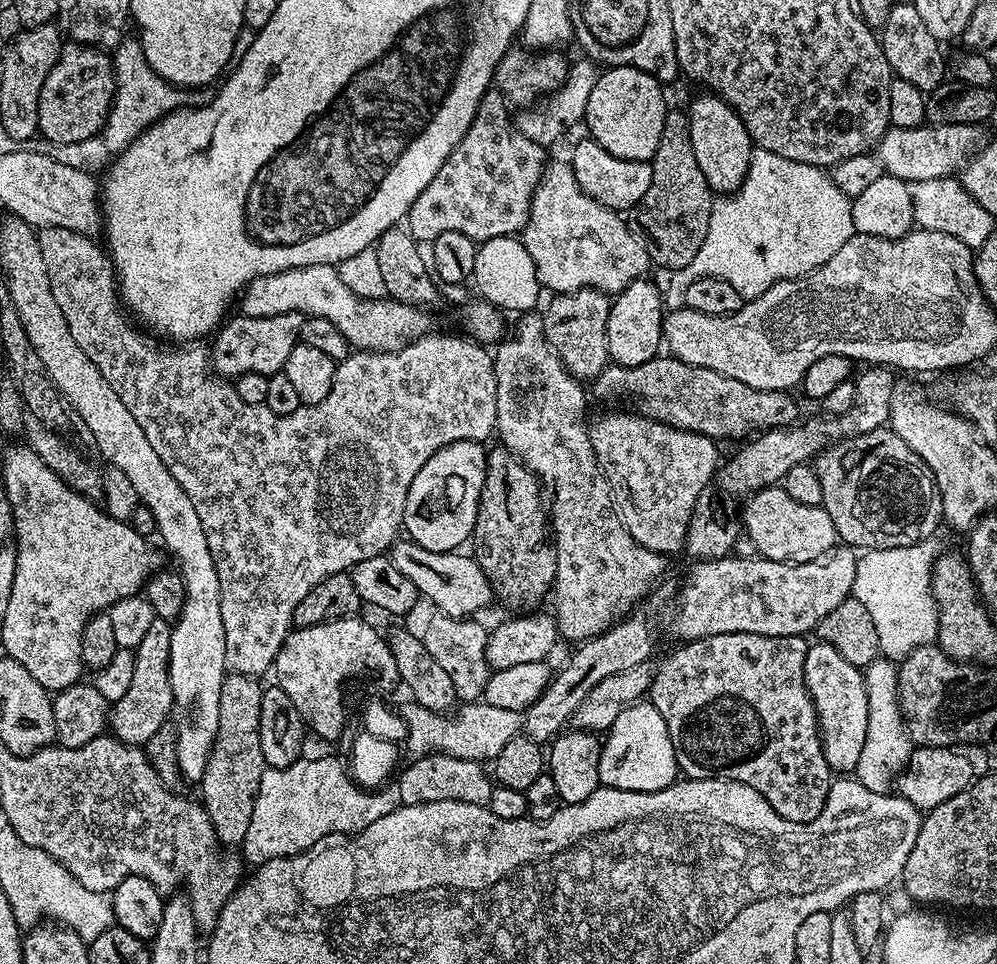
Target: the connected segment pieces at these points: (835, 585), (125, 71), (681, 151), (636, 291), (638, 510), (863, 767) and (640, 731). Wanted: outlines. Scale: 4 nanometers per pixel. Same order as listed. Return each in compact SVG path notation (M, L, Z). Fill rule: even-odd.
M837 546L820 560L811 560L805 564L783 564L782 562L774 562L773 560L765 560L763 558L738 557L733 554L724 556L720 560L705 560L703 562L693 563L691 566L692 573L684 580L684 589L680 592L680 609L676 612L676 621L673 622L672 628L681 637L681 641L701 640L707 636L714 634L762 634L763 636L804 636L811 633L816 625L822 622L822 618L826 618L826 614L830 614L830 610L834 610L834 606L841 604L843 600L852 596L852 587L854 586L854 576L856 574L856 561L858 552L855 548L847 546Z
M125 38L111 53L112 69L116 75L116 93L112 99L112 109L104 124L102 141L111 154L119 154L137 140L152 124L176 111L185 103L185 93L179 87L168 84L155 72L146 60L139 39Z
M665 111L662 138L658 138L658 150L650 163L652 185L642 194L642 202L631 209L631 223L655 267L657 264L667 270L688 268L702 242L706 242L714 193L706 182L706 174L702 174L702 166L698 166L698 158L694 158L694 146L690 146L687 111Z
M648 278L630 282L630 286L615 293L610 303L610 318L606 318L609 361L620 364L623 368L629 368L642 366L654 359L662 348L665 315L666 305L661 289L656 289Z
M627 411L608 412L596 421L591 421L590 435L596 461L608 480L612 499L632 537L642 546L658 553L664 548L674 548L680 552L688 539L688 523L692 517L694 502L705 486L712 483L718 471L717 441L713 437L687 432L669 424L659 424L649 416Z
M878 658L863 669L870 718L866 724L866 746L862 746L862 758L858 758L854 776L862 782L862 786L875 792L887 793L891 784L893 787L914 751L912 738L900 714L897 671L897 665L887 658Z
M651 702L631 704L607 729L600 750L600 782L603 787L631 792L660 792L678 779L676 755L662 714Z

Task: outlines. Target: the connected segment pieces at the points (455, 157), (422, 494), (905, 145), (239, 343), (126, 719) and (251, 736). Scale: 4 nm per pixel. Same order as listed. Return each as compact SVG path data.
M490 90L480 99L478 110L474 114L474 122L470 122L470 130L454 146L450 158L442 162L442 170L430 178L430 186L414 198L414 206L408 211L406 227L417 242L431 242L438 234L457 232L466 234L466 238L483 242L499 236L516 236L523 233L526 222L530 218L530 206L536 193L536 187L544 176L546 159L544 160L545 145L526 138L516 129L515 123L508 120L508 108L504 93Z
M459 440L438 450L410 482L403 526L407 539L435 552L455 552L467 545L476 525L487 461L485 445L479 440Z
M935 124L931 126L921 126L919 128L893 128L889 127L888 132L881 138L879 144L874 149L874 156L880 159L880 164L887 175L898 178L905 182L915 182L924 179L946 179L955 177L968 163L970 157L981 147L981 130L975 124L954 125Z
M301 312L274 314L274 318L250 318L243 314L234 316L225 319L211 341L212 371L225 378L235 378L242 374L262 374L269 377L276 372L283 372L286 358L290 358L290 350L301 343L300 331L305 316Z
M158 618L154 622L150 622L150 630L146 630L142 642L138 642L138 646L134 649L136 661L134 662L134 679L130 682L130 690L126 690L126 694L122 694L122 698L115 701L110 708L111 735L124 744L142 746L158 731L158 726L169 723L172 715L172 690L170 688L170 674L168 673L171 633L172 624L167 620Z
M225 675L222 682L222 699L218 705L218 734L214 738L204 776L198 781L198 788L204 795L204 808L225 845L243 845L246 830L250 826L250 817L254 814L258 786L262 786L262 774L266 765L260 737L260 683L259 679L251 676Z

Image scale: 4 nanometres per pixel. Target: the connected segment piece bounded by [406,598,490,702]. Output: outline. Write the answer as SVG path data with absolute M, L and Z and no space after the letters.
M418 599L406 617L413 632L419 636L421 642L430 650L430 658L435 658L442 670L454 682L454 690L461 701L479 701L486 690L486 682L490 669L486 662L486 642L489 629L479 624L479 619L465 618L459 620L434 606L434 602Z

